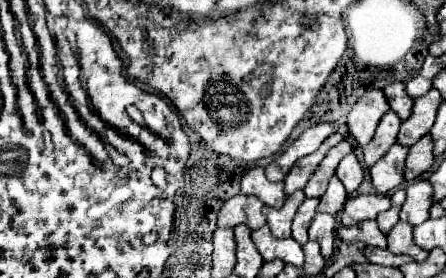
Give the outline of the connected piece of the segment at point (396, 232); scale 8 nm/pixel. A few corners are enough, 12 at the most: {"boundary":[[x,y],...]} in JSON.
{"boundary":[[397,222],[387,250],[423,262],[429,254],[413,242],[413,226]]}

